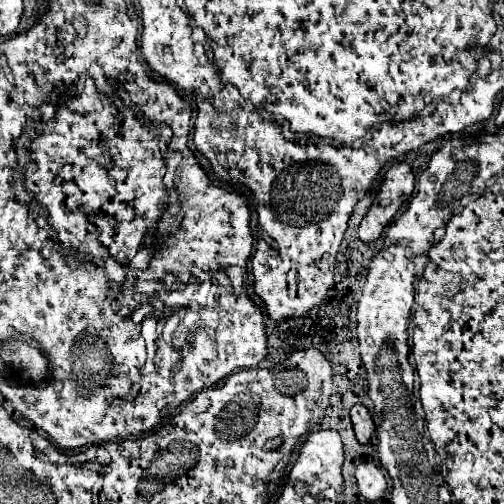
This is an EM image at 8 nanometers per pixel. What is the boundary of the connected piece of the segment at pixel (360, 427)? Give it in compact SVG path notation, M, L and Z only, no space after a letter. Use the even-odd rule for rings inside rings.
M354 405L352 411L350 411L350 417L352 417L352 425L354 425L354 433L356 433L356 439L360 443L368 443L376 425L368 413L368 409L364 405Z

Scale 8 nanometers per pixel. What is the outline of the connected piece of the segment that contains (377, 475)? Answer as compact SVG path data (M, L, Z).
M368 461L368 463L360 463L356 467L356 481L358 481L358 489L360 489L360 495L370 501L370 503L376 503L380 499L384 499L384 493L386 493L386 475L382 473L382 469Z

